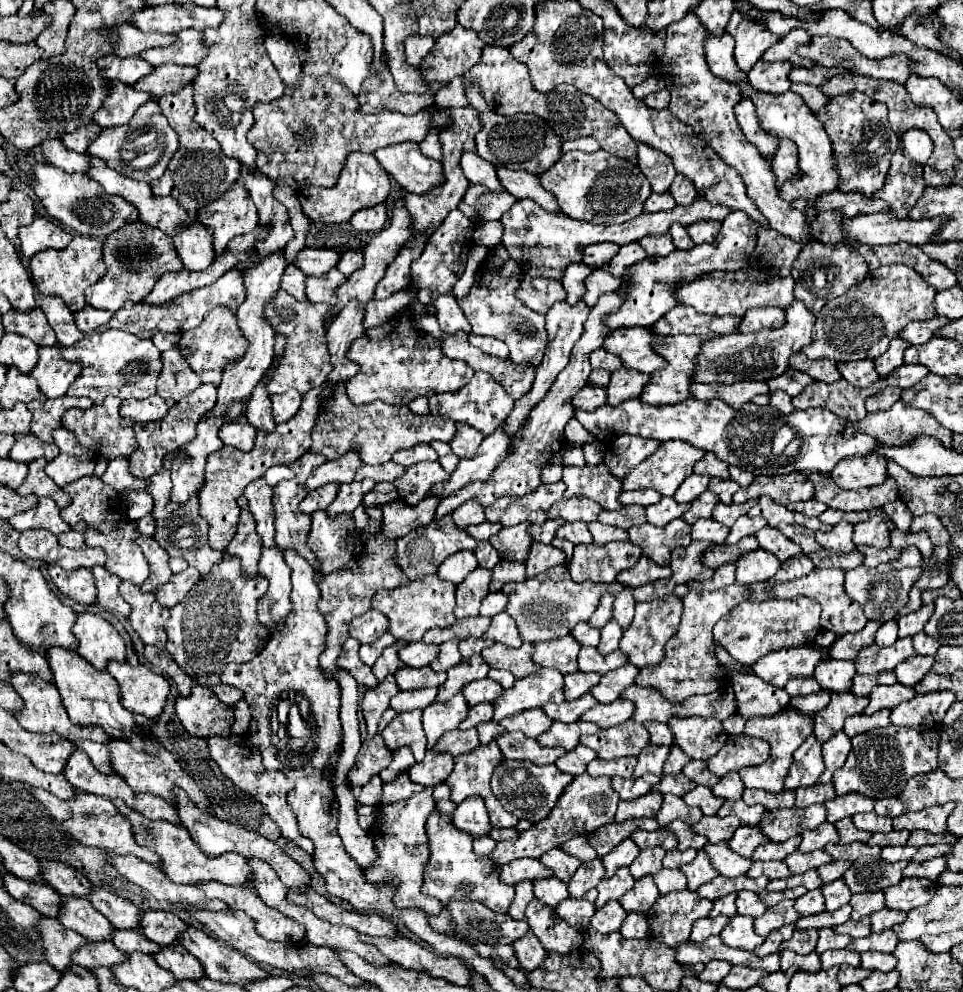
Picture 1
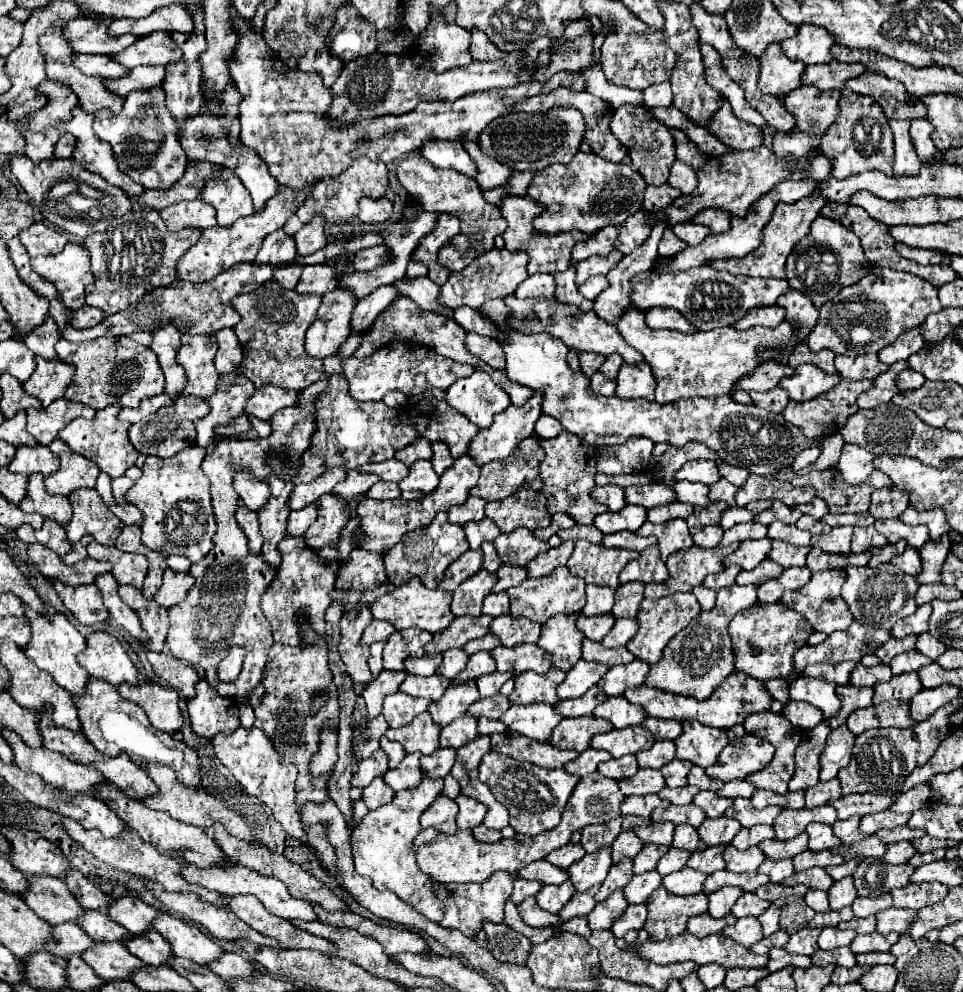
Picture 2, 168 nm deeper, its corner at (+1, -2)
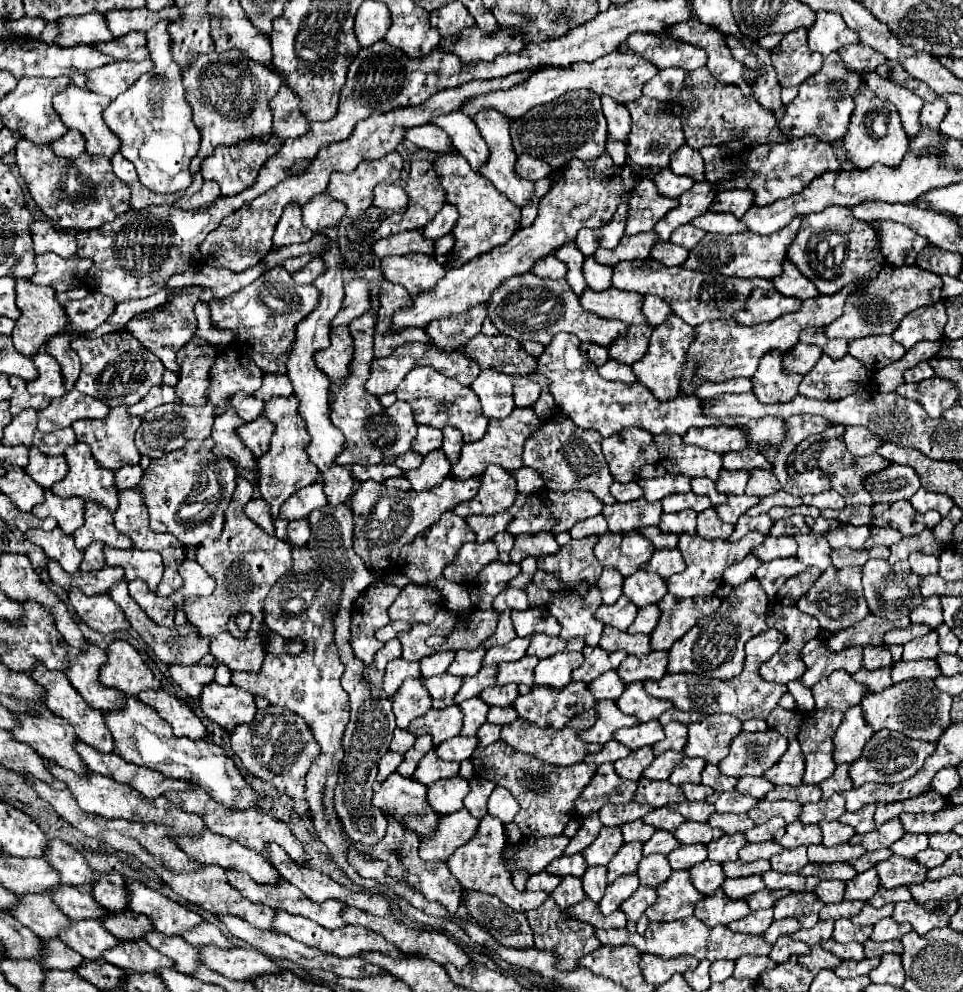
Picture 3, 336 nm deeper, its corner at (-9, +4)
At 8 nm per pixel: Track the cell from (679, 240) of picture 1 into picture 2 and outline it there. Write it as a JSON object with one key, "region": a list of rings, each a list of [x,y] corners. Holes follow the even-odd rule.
{"region":[[[679,223],[675,227],[671,227],[675,231],[675,235],[685,241],[687,245],[699,245],[711,231],[707,231],[707,227],[703,225],[697,225],[697,223]]]}

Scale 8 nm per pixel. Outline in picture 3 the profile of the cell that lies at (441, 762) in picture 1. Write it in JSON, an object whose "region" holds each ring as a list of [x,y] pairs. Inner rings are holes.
{"region":[[[451,737],[449,741],[443,741],[441,745],[435,747],[435,753],[439,759],[443,761],[465,761],[465,759],[471,759],[473,751],[477,747],[477,737]]]}

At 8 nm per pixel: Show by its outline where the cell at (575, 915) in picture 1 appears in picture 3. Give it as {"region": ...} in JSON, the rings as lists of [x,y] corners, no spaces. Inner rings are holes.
{"region":[[[593,867],[587,869],[585,875],[581,877],[583,881],[583,891],[587,895],[587,899],[591,899],[593,903],[599,903],[605,887],[607,887],[607,867]]]}

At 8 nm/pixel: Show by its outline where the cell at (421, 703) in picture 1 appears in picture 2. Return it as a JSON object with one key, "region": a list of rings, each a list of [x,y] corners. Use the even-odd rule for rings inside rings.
{"region":[[[401,691],[387,695],[385,703],[383,703],[383,717],[387,719],[391,729],[399,729],[407,723],[411,723],[411,719],[415,719],[415,715],[427,711],[429,707],[429,699],[417,699],[417,697],[409,697]]]}

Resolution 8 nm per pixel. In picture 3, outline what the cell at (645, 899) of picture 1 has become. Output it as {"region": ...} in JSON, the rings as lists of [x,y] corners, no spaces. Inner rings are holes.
{"region":[[[653,855],[653,857],[643,857],[641,865],[639,865],[639,881],[643,887],[651,887],[657,889],[661,883],[665,883],[669,879],[669,861],[665,855]]]}

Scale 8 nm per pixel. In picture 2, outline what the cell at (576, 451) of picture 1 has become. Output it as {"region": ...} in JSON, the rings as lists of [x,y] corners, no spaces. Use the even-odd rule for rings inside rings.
{"region":[[[561,431],[553,439],[539,439],[539,445],[543,449],[543,459],[539,463],[539,477],[543,481],[541,493],[547,499],[549,513],[567,513],[571,515],[579,525],[593,523],[595,515],[607,511],[601,503],[595,503],[591,499],[591,491],[595,489],[595,447],[589,443],[583,443],[577,435],[571,435],[567,431]]]}

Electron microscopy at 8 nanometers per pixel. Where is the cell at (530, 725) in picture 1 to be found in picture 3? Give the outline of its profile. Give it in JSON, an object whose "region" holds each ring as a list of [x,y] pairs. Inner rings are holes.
{"region":[[[569,683],[565,689],[533,687],[527,695],[517,697],[513,703],[519,717],[527,719],[537,727],[563,729],[573,717],[583,711],[593,709],[595,697],[589,693],[587,685]]]}

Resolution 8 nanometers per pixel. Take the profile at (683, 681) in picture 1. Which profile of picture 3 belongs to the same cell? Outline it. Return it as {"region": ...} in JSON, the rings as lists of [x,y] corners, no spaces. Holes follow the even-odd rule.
{"region":[[[755,577],[735,587],[731,591],[731,597],[725,597],[717,613],[697,621],[697,625],[693,625],[693,629],[685,633],[681,641],[673,643],[673,647],[669,649],[667,673],[695,673],[701,677],[721,681],[737,677],[745,663],[745,643],[767,629],[765,623],[767,605],[769,605],[767,595],[763,593]]]}

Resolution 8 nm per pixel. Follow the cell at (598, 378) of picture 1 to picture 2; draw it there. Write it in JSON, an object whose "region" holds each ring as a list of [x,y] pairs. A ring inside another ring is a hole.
{"region":[[[615,353],[615,355],[609,355],[607,359],[605,359],[605,363],[601,365],[601,373],[603,375],[607,375],[609,379],[615,379],[617,377],[617,371],[619,371],[619,367],[621,367],[621,363],[623,363],[623,359]]]}

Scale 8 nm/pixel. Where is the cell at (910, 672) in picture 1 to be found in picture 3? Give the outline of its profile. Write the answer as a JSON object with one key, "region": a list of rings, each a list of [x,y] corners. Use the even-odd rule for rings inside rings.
{"region":[[[931,631],[929,635],[925,637],[917,637],[909,643],[903,645],[905,651],[903,651],[903,659],[905,661],[919,661],[919,659],[935,659],[941,649],[937,649],[937,635],[935,631]]]}

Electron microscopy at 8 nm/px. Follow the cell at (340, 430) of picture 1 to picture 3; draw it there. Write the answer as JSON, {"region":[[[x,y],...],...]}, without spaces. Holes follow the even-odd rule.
{"region":[[[367,311],[363,313],[361,317],[357,317],[351,325],[349,325],[349,331],[351,331],[351,337],[353,337],[353,359],[349,363],[349,375],[341,381],[341,385],[333,385],[331,393],[329,393],[329,407],[331,407],[331,423],[343,431],[345,435],[345,449],[343,453],[339,453],[335,457],[337,465],[343,465],[343,467],[351,467],[355,463],[359,465],[377,465],[377,463],[383,463],[385,459],[389,457],[397,457],[405,451],[411,449],[411,441],[417,433],[417,423],[413,421],[413,413],[411,413],[411,407],[409,403],[405,401],[395,401],[395,405],[391,407],[383,407],[379,403],[377,397],[373,397],[371,393],[365,391],[365,369],[369,369],[369,361],[373,359],[373,335],[375,335],[375,323],[377,323],[377,315],[373,311]]]}

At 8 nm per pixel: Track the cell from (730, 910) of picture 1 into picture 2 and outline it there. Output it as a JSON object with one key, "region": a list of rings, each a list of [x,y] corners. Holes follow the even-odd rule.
{"region":[[[721,887],[709,897],[709,913],[715,915],[717,919],[725,917],[727,913],[731,913],[731,907],[741,895],[743,895],[743,889],[739,887]]]}

